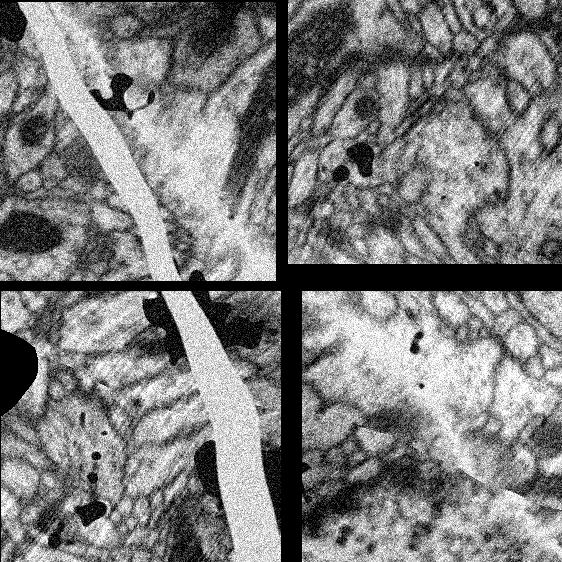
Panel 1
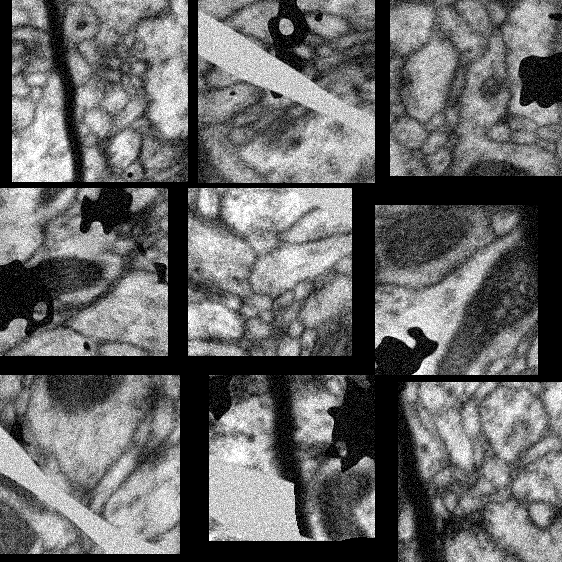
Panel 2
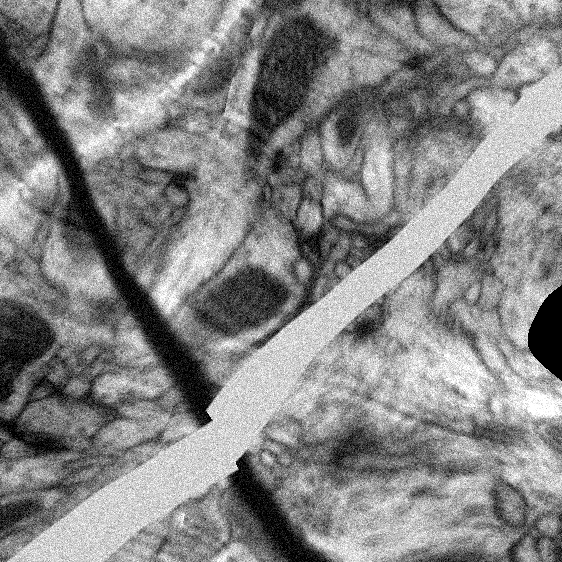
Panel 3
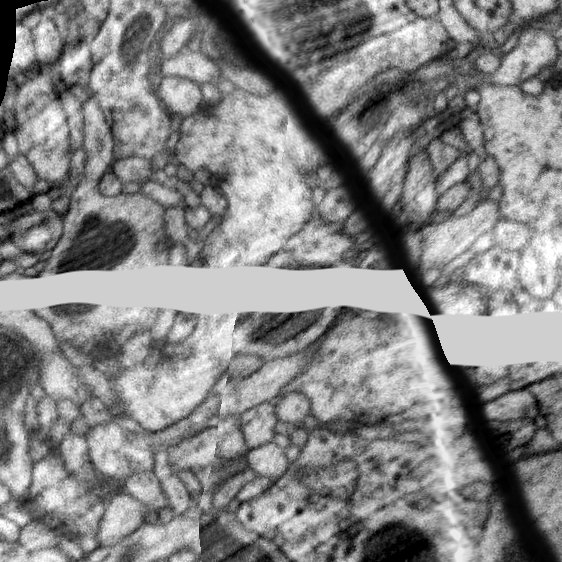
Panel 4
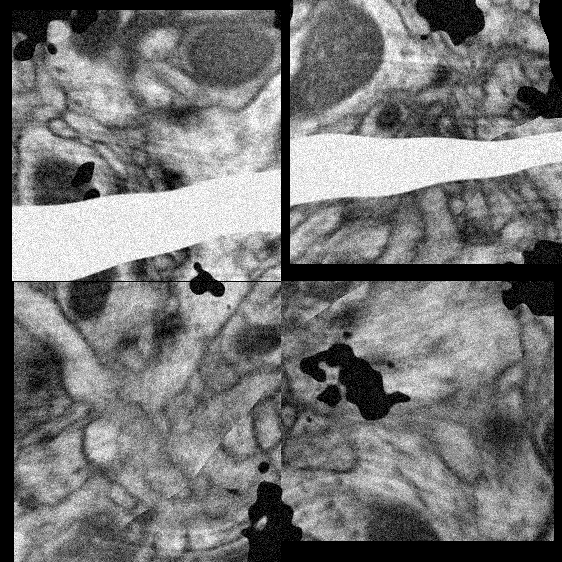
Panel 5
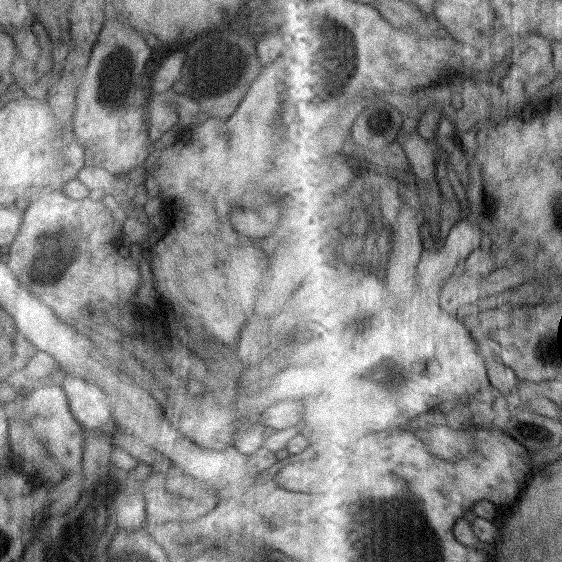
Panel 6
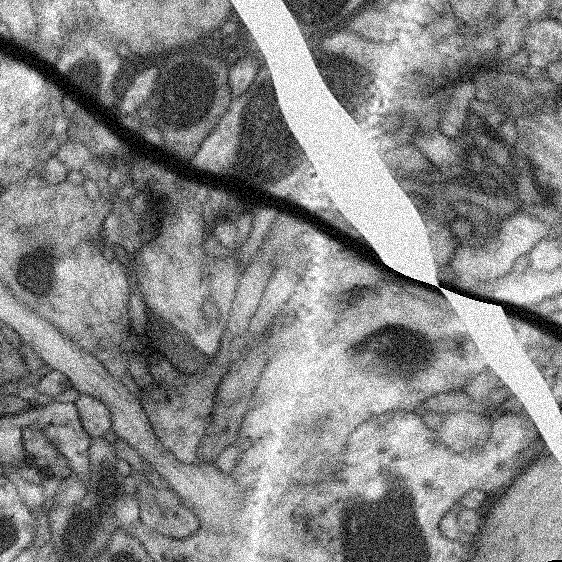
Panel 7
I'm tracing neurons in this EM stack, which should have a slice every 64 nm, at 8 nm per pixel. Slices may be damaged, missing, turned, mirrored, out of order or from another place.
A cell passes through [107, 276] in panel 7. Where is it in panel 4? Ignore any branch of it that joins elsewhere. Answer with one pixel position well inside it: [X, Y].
[104, 262]

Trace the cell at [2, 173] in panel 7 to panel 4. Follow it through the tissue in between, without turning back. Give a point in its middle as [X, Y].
[43, 131]

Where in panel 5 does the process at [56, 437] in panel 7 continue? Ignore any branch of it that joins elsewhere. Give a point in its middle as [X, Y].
[64, 447]

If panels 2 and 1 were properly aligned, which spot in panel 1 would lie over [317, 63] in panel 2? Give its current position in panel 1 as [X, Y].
[342, 473]

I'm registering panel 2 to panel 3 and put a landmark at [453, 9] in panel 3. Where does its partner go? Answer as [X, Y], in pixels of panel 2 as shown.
[488, 415]

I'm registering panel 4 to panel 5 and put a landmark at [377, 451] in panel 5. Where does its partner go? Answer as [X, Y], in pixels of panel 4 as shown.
[381, 470]

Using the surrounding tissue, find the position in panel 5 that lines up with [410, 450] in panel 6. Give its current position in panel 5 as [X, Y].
[420, 451]

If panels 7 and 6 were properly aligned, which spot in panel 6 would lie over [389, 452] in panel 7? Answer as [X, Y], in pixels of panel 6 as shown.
[393, 460]

